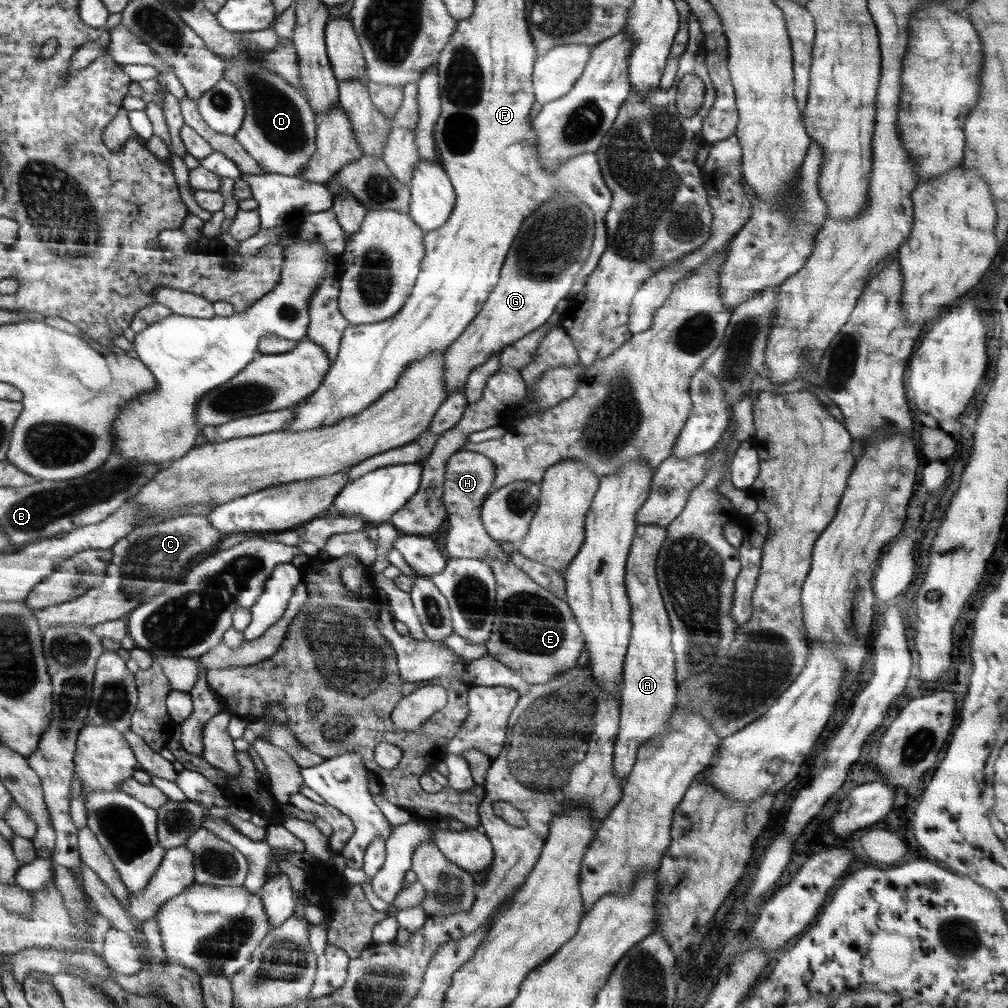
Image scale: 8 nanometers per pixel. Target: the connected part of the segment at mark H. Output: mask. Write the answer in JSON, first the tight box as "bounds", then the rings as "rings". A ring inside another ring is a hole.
{"bounds":[442,450,512,563],"rings":[[[458,450],[447,459],[442,498],[449,526],[445,538],[445,554],[449,558],[482,559],[491,556],[512,563],[510,554],[505,553],[500,543],[485,531],[481,521],[481,506],[492,488],[495,469],[494,463],[487,456],[469,450]]]}

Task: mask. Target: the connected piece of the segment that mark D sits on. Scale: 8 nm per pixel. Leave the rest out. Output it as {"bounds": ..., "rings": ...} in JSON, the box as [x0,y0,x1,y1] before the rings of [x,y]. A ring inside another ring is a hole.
{"bounds":[223,62,316,176],"rings":[[[224,62],[223,78],[233,82],[240,90],[245,104],[245,119],[233,137],[254,158],[264,173],[298,176],[306,169],[316,152],[316,115],[308,99],[289,82],[267,68],[251,62]]]}

